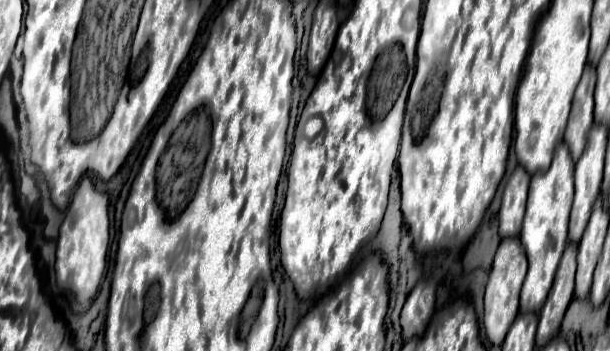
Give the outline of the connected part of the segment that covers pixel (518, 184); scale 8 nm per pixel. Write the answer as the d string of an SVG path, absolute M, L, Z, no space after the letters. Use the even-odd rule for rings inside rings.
M518 166L502 194L502 206L498 212L500 220L500 238L508 236L518 236L522 218L524 218L524 206L526 206L526 194L528 194L528 184L530 184L530 174Z

